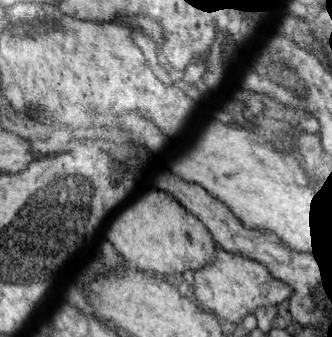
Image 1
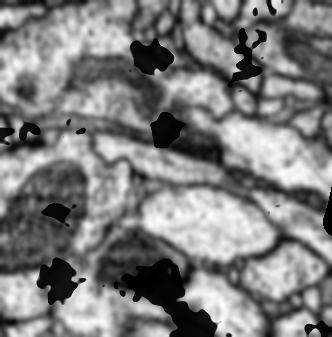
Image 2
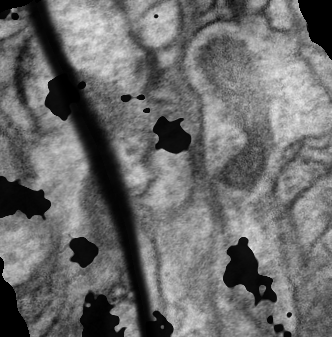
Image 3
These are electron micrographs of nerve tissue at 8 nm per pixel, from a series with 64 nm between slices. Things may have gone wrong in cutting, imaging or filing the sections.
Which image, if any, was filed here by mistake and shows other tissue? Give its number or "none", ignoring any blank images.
none

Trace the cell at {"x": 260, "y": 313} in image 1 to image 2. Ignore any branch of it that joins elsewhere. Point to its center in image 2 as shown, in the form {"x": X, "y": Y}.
{"x": 312, "y": 296}

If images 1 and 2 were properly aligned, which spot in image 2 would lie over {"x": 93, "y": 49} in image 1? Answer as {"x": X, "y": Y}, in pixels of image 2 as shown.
{"x": 77, "y": 32}

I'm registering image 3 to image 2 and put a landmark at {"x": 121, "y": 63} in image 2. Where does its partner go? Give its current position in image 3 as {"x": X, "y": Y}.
{"x": 264, "y": 138}

